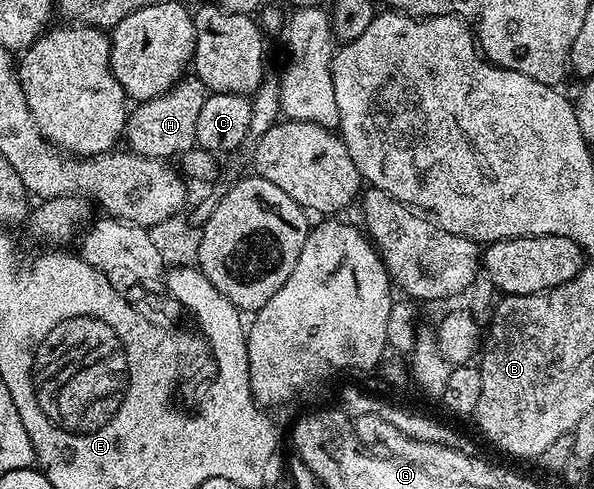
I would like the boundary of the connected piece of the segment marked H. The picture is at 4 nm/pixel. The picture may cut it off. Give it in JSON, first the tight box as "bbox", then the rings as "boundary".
{"bbox":[124,75,209,159],"boundary":[[[184,75],[162,95],[139,102],[129,112],[128,124],[124,126],[124,137],[132,144],[129,145],[131,152],[143,157],[176,159],[181,153],[197,148],[198,115],[202,111],[202,103],[206,103],[209,96],[208,90],[195,75]]]}

